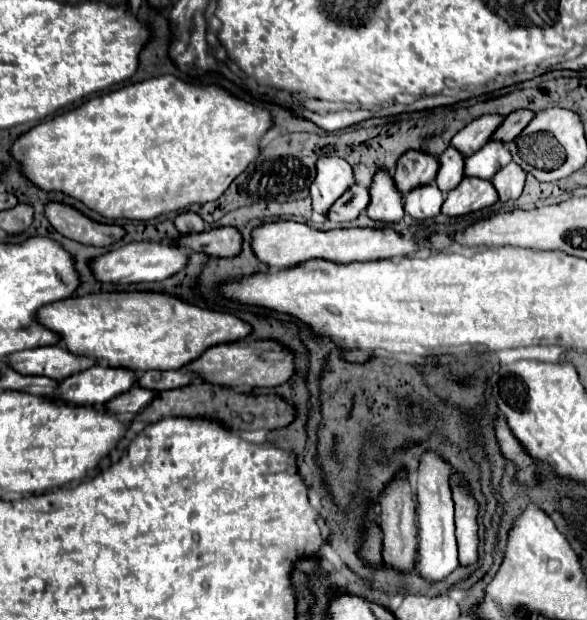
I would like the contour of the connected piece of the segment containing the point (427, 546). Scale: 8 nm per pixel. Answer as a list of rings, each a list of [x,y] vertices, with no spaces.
[[[426,450],[420,456],[418,466],[418,516],[420,516],[420,534],[418,534],[418,574],[424,580],[440,582],[448,574],[452,574],[458,566],[458,548],[456,548],[456,536],[454,536],[454,502],[450,492],[450,474],[452,464],[444,460],[438,452]]]

